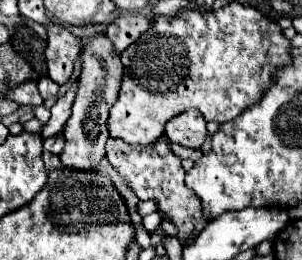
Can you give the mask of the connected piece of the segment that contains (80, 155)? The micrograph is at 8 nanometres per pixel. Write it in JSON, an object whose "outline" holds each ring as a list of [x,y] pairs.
{"outline":[[[97,33],[81,51],[79,87],[73,101],[71,117],[63,129],[65,147],[59,153],[63,169],[79,169],[79,171],[99,169],[99,163],[105,157],[105,143],[109,139],[107,117],[111,105],[115,103],[115,97],[119,95],[121,79],[123,79],[121,55],[113,49],[113,43],[105,33]]]}

